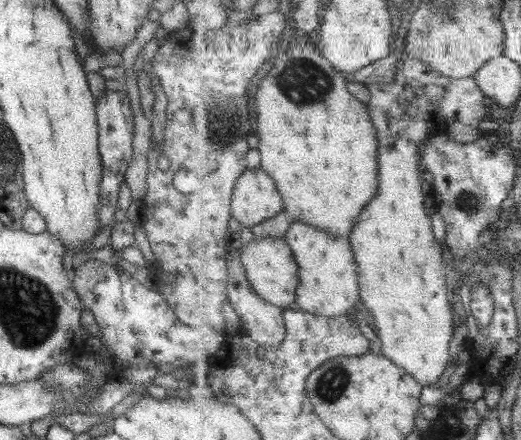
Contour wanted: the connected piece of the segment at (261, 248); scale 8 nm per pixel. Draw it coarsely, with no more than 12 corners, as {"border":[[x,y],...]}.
{"border":[[284,237],[240,247],[258,296],[295,306],[300,267]]}

